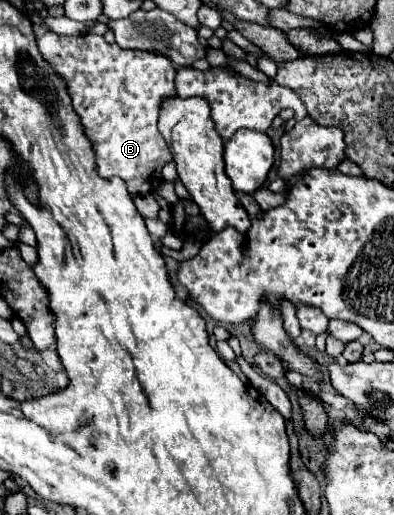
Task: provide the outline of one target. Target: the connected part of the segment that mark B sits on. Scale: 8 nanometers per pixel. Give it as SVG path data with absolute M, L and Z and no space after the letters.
M45 32L37 46L51 68L65 80L73 110L95 150L97 174L123 178L131 196L149 194L149 184L157 188L163 182L161 170L171 160L171 152L157 130L159 102L175 96L175 68L171 60L147 50L121 50L97 34L61 36Z

